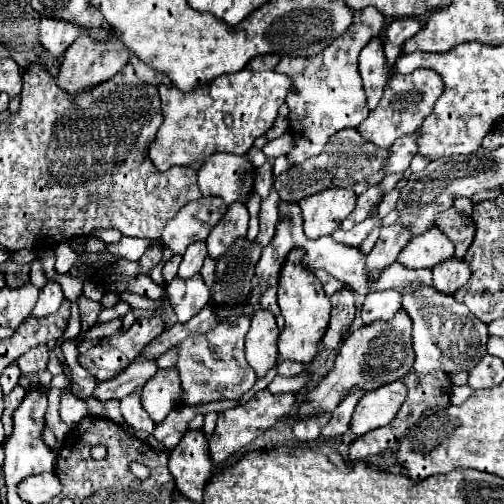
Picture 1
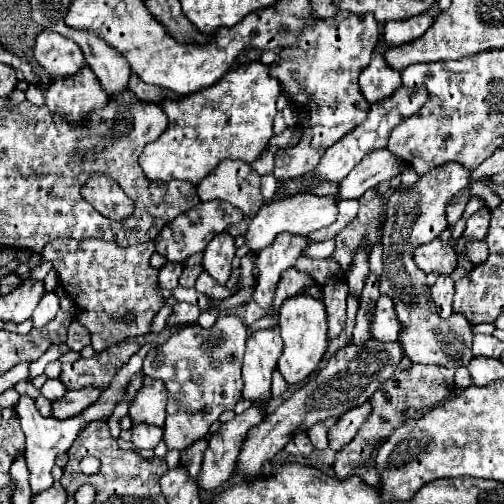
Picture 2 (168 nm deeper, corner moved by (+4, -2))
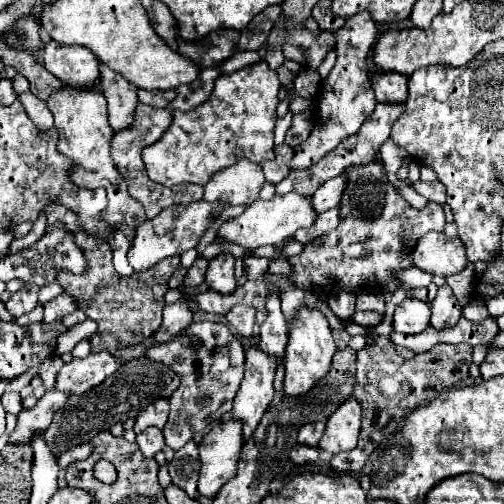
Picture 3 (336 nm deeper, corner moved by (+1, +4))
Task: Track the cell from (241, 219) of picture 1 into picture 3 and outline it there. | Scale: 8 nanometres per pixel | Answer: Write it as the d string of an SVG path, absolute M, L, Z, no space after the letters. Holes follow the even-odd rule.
M218 254L212 260L208 260L208 272L206 272L206 284L210 290L228 294L236 290L236 278L234 278L234 256L232 254Z

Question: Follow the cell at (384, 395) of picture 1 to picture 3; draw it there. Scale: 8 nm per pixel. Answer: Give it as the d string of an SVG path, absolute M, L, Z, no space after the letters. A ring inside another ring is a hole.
M350 396L326 422L326 430L324 436L320 440L320 448L330 452L330 454L338 454L344 450L352 450L358 442L358 434L360 434L360 416L362 408L360 402Z

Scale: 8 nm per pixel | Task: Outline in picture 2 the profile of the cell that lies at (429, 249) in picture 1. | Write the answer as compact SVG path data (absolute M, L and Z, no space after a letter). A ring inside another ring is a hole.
M435 238L433 242L427 242L419 246L413 254L415 264L425 272L435 272L439 276L449 276L457 266L457 254L449 242L443 242Z

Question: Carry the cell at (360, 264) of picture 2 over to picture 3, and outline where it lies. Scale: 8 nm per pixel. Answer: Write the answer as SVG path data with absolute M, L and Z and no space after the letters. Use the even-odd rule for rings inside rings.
M344 290L342 292L334 292L328 298L328 306L336 316L350 318L352 312L354 312L354 306L356 306L356 294L354 292L344 292Z

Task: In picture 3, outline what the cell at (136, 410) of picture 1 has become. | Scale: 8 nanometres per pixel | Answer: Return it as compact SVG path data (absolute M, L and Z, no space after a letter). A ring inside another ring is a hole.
M154 426L146 428L144 432L140 432L136 436L136 442L138 442L138 446L140 446L140 450L142 450L144 456L154 456L156 452L160 452L164 448L162 430L160 428L154 428Z

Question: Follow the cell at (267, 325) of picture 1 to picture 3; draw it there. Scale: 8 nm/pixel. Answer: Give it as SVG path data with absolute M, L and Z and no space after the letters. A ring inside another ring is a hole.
M250 346L246 352L246 368L240 390L234 398L232 414L244 424L244 440L252 436L262 414L274 398L274 374L278 368L276 356L262 352L258 346Z

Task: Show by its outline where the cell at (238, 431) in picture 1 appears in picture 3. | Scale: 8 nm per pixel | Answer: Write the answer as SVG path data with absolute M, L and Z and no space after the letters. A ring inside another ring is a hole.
M228 420L216 424L200 442L200 480L198 492L202 496L216 496L228 478L236 474L236 464L242 450L242 424Z

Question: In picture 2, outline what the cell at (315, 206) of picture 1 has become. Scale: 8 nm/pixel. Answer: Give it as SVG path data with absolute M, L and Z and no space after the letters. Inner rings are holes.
M311 192L293 194L289 198L261 206L261 210L249 222L249 228L245 232L245 244L249 246L249 250L259 252L259 250L267 248L269 244L273 244L275 236L281 232L295 232L295 234L307 236L319 228L331 226L335 220L337 220L337 206L331 196L317 196Z

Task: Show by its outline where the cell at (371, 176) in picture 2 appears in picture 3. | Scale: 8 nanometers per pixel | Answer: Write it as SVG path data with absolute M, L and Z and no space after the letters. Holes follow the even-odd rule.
M344 172L332 180L326 180L318 188L318 192L314 192L314 196L312 196L312 204L314 204L316 212L326 212L326 210L338 206L346 184L348 184L348 174L344 174Z

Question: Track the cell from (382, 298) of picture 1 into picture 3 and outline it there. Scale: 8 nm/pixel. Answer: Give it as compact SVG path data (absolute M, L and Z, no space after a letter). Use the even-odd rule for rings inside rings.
M404 300L394 310L394 330L402 334L422 332L430 324L430 306L420 300Z

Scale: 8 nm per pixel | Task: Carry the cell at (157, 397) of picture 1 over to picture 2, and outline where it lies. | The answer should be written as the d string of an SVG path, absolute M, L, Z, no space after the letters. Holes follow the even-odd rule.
M145 378L143 390L137 394L135 402L129 408L129 418L133 420L133 424L153 424L163 428L165 404L167 404L165 384L159 380Z

